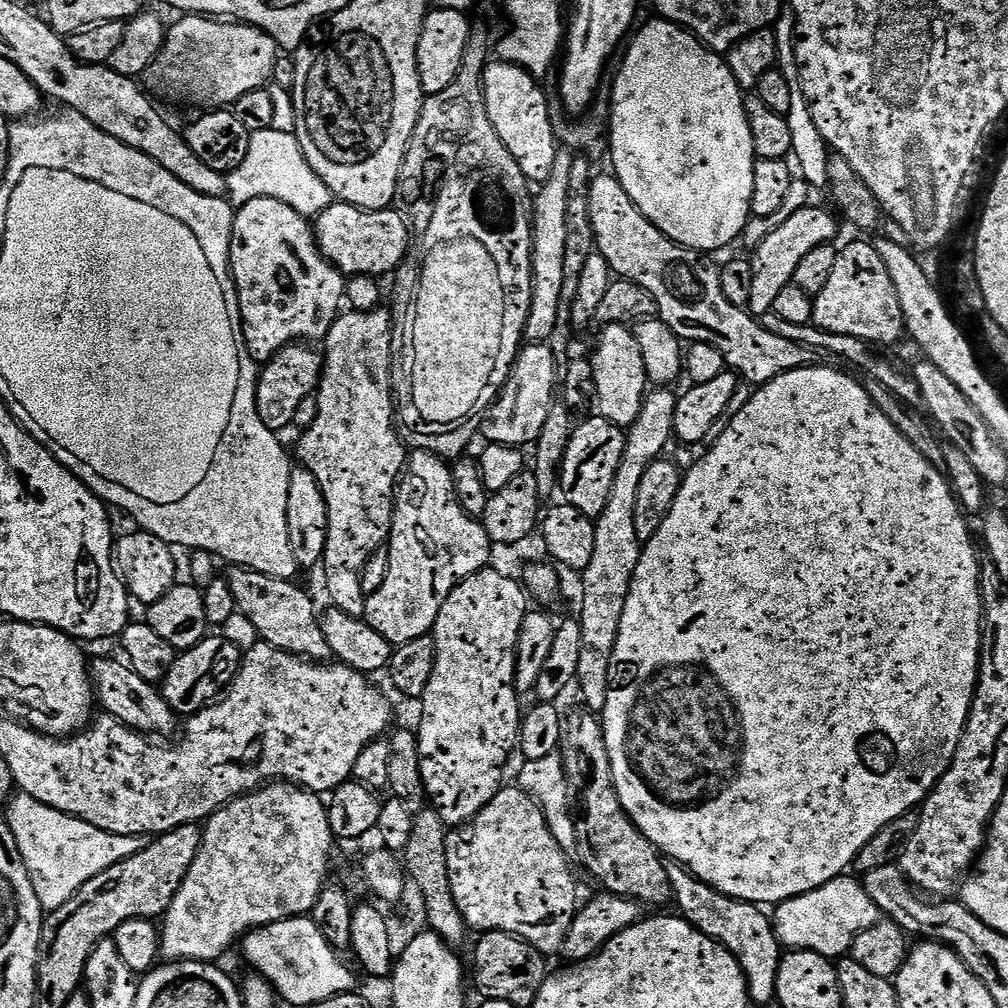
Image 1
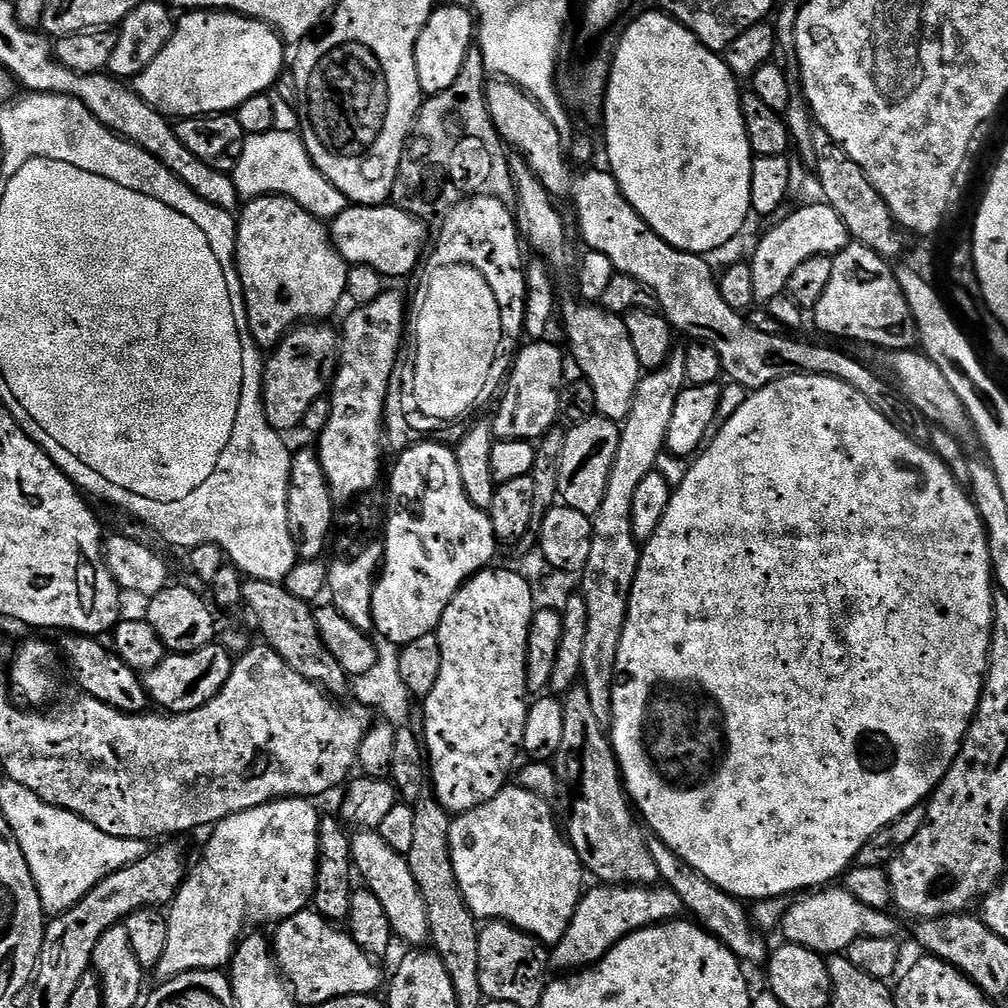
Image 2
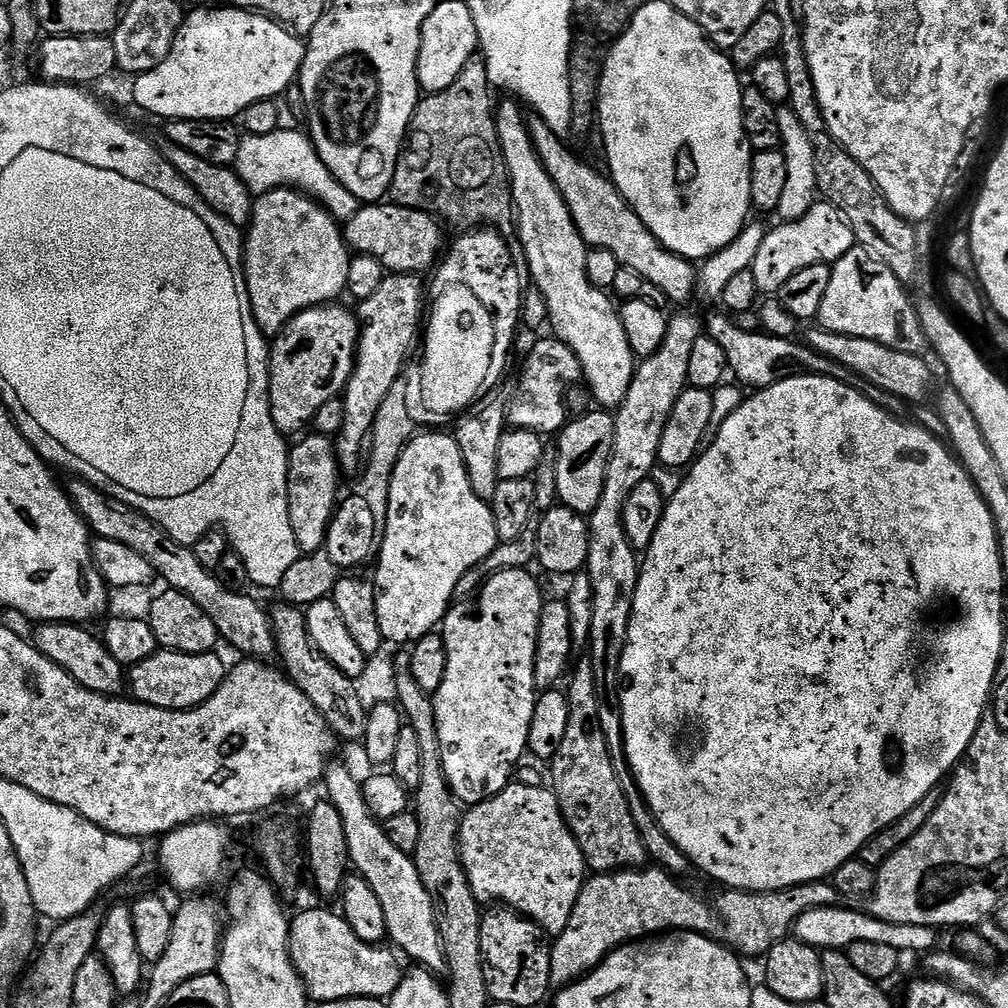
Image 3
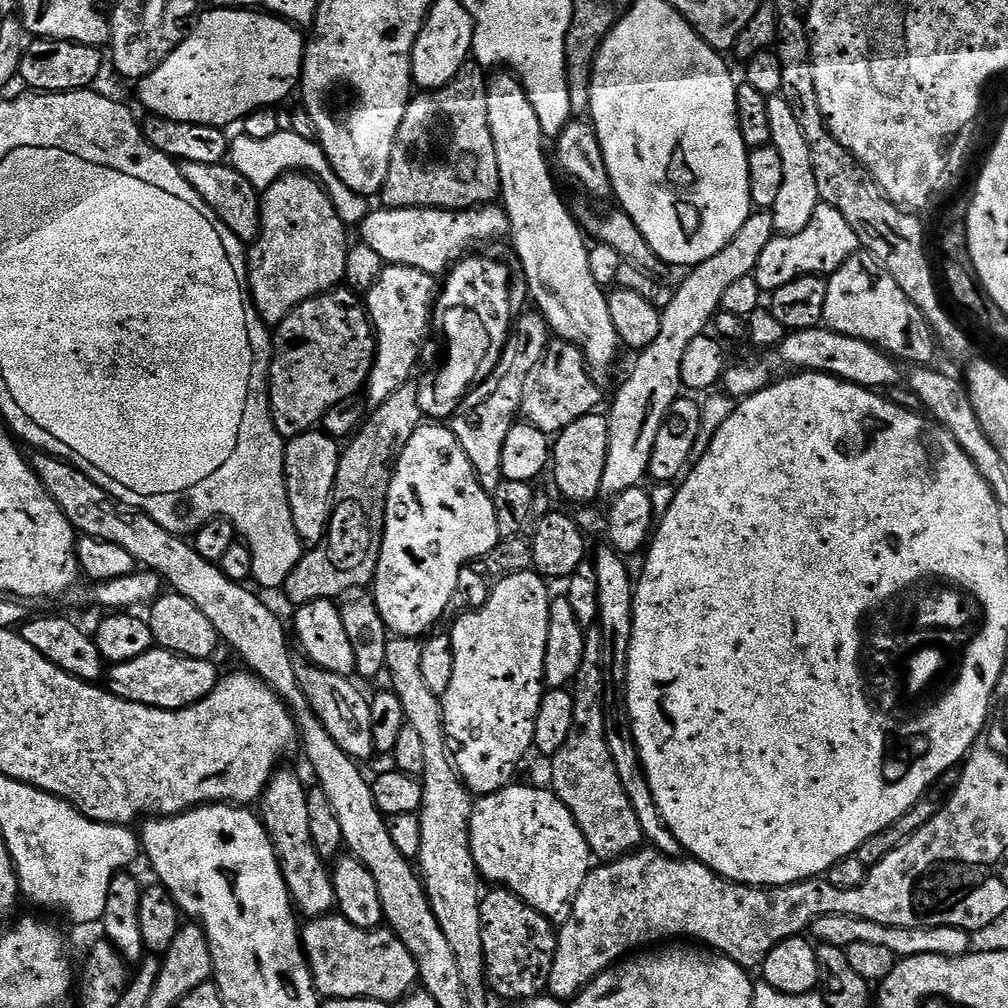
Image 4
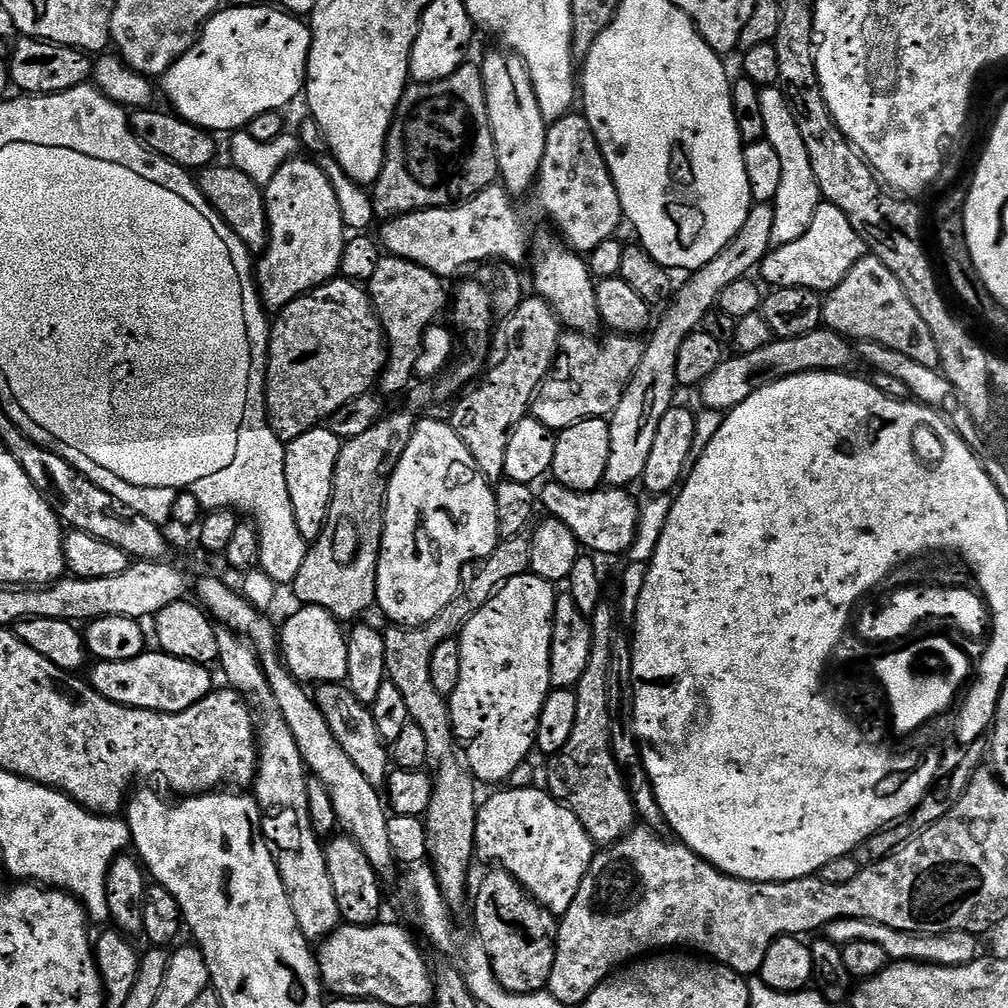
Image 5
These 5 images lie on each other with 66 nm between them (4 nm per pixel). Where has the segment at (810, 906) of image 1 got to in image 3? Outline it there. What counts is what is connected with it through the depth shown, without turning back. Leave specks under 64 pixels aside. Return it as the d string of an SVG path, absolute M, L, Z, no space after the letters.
M840 907L811 908L809 912L804 912L796 919L794 925L795 939L817 950L846 950L850 946L854 946L854 942L878 942L885 946L894 946L902 954L908 954L908 952L927 954L937 947L937 929L882 922L878 918L868 915L867 911L855 912L852 909L855 907Z

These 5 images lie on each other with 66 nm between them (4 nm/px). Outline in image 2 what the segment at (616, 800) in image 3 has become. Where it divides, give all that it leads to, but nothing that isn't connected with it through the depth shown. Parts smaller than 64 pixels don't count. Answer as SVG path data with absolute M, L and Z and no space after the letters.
M582 686L570 689L562 703L562 746L558 746L554 771L559 791L576 800L572 804L568 828L566 824L572 849L578 854L585 873L589 877L597 876L600 884L659 885L661 878L650 855L648 836L638 823L637 813L624 790L620 764L616 761L616 752L605 725L598 722Z

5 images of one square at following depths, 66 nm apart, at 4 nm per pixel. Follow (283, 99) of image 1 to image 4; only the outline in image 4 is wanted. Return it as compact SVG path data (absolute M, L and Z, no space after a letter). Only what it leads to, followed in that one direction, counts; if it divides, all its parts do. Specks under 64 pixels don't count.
M288 110L278 111L278 126L282 131L274 134L274 138L250 138L240 134L230 144L230 163L233 168L242 174L242 178L249 180L258 190L270 187L278 178L282 178L288 172L302 172L312 176L325 192L332 197L334 206L338 210L338 218L342 218L345 226L359 226L368 217L370 211L369 197L360 196L330 166L326 154L321 150L317 141L307 141L301 135L294 134L288 129L291 126L291 114Z

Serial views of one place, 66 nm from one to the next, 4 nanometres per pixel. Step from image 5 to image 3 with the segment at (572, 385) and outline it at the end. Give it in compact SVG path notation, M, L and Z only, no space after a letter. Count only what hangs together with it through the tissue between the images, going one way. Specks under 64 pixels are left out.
M555 338L547 339L538 341L529 350L528 357L524 360L524 369L520 372L520 385L516 388L516 397L507 405L507 423L512 428L541 434L549 434L548 432L556 434L566 423L564 395L575 380L581 379L580 363L574 350L570 350L570 346L566 346Z

